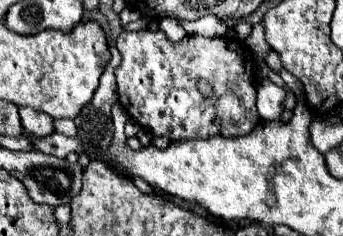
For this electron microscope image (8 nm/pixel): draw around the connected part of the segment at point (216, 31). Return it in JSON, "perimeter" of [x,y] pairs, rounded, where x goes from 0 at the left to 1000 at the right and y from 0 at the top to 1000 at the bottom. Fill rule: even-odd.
{"perimeter":[[[598,68],[569,93],[522,85],[522,102],[545,127],[545,144],[574,144],[574,153],[603,153],[603,161],[609,153],[656,153],[668,127],[668,102],[638,68]]]}

